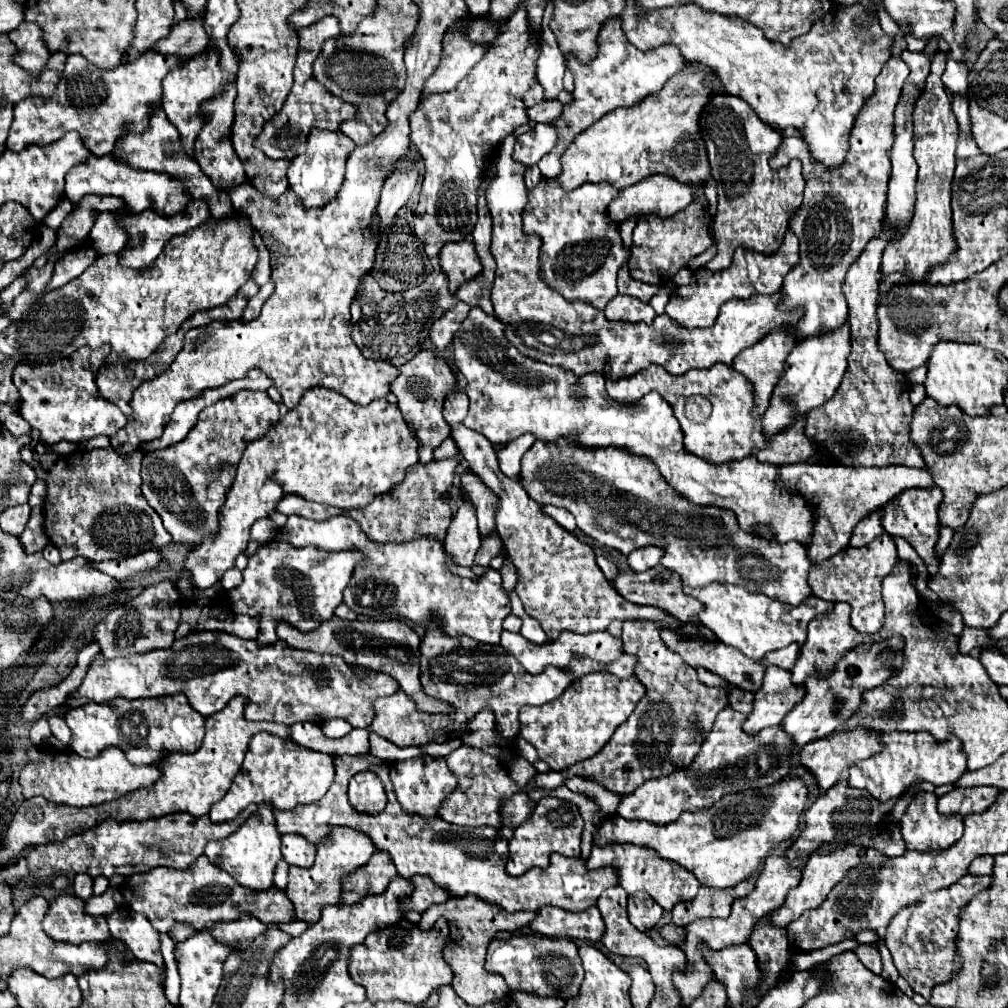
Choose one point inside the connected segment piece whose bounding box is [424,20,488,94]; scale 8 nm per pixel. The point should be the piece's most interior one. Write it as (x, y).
(459, 55)

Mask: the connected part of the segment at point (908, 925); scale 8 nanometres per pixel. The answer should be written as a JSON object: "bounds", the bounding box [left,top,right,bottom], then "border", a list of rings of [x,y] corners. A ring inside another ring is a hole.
{"bounds":[884,874,992,1000],"border":[[[966,874],[960,882],[952,884],[948,890],[936,890],[926,894],[920,902],[898,910],[892,922],[886,928],[884,944],[892,954],[892,962],[898,968],[900,976],[912,986],[916,994],[922,994],[926,1000],[936,984],[944,984],[956,978],[960,970],[960,958],[956,956],[956,934],[958,934],[958,918],[968,906],[968,902],[984,888],[988,888],[992,876],[972,876]]]}

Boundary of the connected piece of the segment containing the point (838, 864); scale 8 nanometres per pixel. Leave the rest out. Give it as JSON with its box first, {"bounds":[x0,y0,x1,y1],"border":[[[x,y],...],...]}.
{"bounds":[772,844,858,928],"border":[[[852,844],[844,846],[840,850],[834,850],[830,854],[812,852],[810,858],[808,858],[808,862],[806,862],[806,866],[804,866],[800,884],[788,892],[786,904],[772,914],[772,924],[786,928],[790,922],[794,922],[796,918],[800,918],[800,914],[804,910],[812,910],[812,908],[820,906],[820,902],[824,902],[824,898],[828,896],[828,892],[848,874],[848,870],[852,868],[852,864],[858,864],[858,846],[852,846]]]}

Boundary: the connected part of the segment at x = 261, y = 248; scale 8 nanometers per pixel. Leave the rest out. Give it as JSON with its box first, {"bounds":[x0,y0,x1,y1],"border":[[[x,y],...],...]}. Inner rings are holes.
{"bounds":[254,234,270,284],"border":[[[254,234],[254,238],[256,238],[256,248],[258,248],[258,252],[260,252],[260,260],[258,260],[258,264],[256,264],[256,268],[254,268],[254,282],[256,284],[266,284],[268,280],[270,280],[270,262],[268,262],[268,248],[262,244],[262,240],[260,240],[260,236],[258,234]]]}

